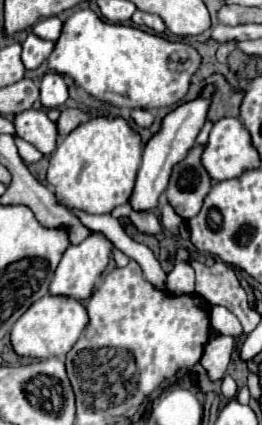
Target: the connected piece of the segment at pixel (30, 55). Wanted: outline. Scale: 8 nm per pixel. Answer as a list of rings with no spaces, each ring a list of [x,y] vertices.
[[[28,33],[28,37],[22,43],[22,61],[24,61],[26,69],[40,67],[48,59],[52,49],[54,49],[54,41],[48,41],[34,33]]]

